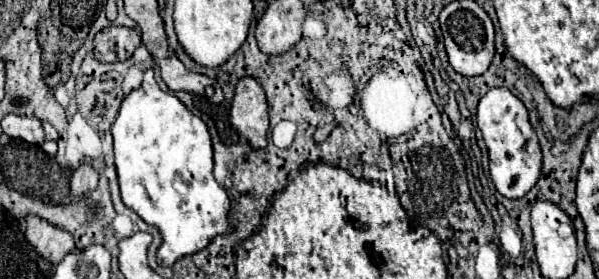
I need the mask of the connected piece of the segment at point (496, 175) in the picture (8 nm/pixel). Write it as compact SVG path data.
M491 88L477 106L477 126L489 150L489 174L499 194L509 200L523 198L541 176L541 150L527 108L507 88Z

